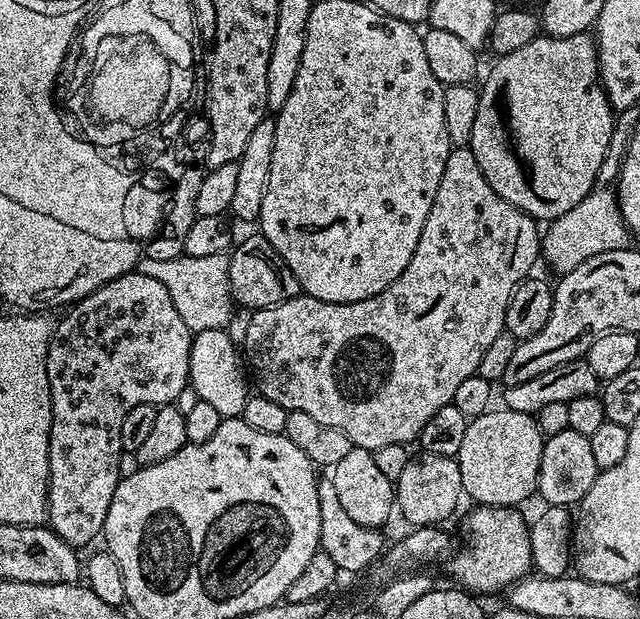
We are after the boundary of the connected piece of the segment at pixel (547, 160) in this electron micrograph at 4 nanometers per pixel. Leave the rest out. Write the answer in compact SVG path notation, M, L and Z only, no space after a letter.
M589 34L580 36L555 36L546 38L534 35L521 48L514 48L507 56L500 57L497 65L489 72L485 85L480 85L479 110L493 110L505 140L505 148L513 158L519 174L519 202L531 196L537 208L551 210L551 214L535 214L525 211L525 206L515 202L512 207L532 216L538 222L557 220L567 210L579 206L598 183L597 175L605 164L609 143L613 140L613 115L615 109L605 95L604 87L599 84L599 53L594 37Z

